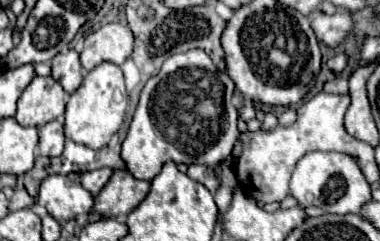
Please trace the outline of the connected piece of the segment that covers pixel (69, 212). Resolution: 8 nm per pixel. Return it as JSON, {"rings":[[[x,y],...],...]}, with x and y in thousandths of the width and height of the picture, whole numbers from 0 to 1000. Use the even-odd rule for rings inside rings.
{"rings":[[[126,730],[105,763],[100,846],[126,871],[132,896],[158,913],[189,913],[205,888],[237,880],[247,813],[211,772],[211,755],[184,747],[179,730]]]}

